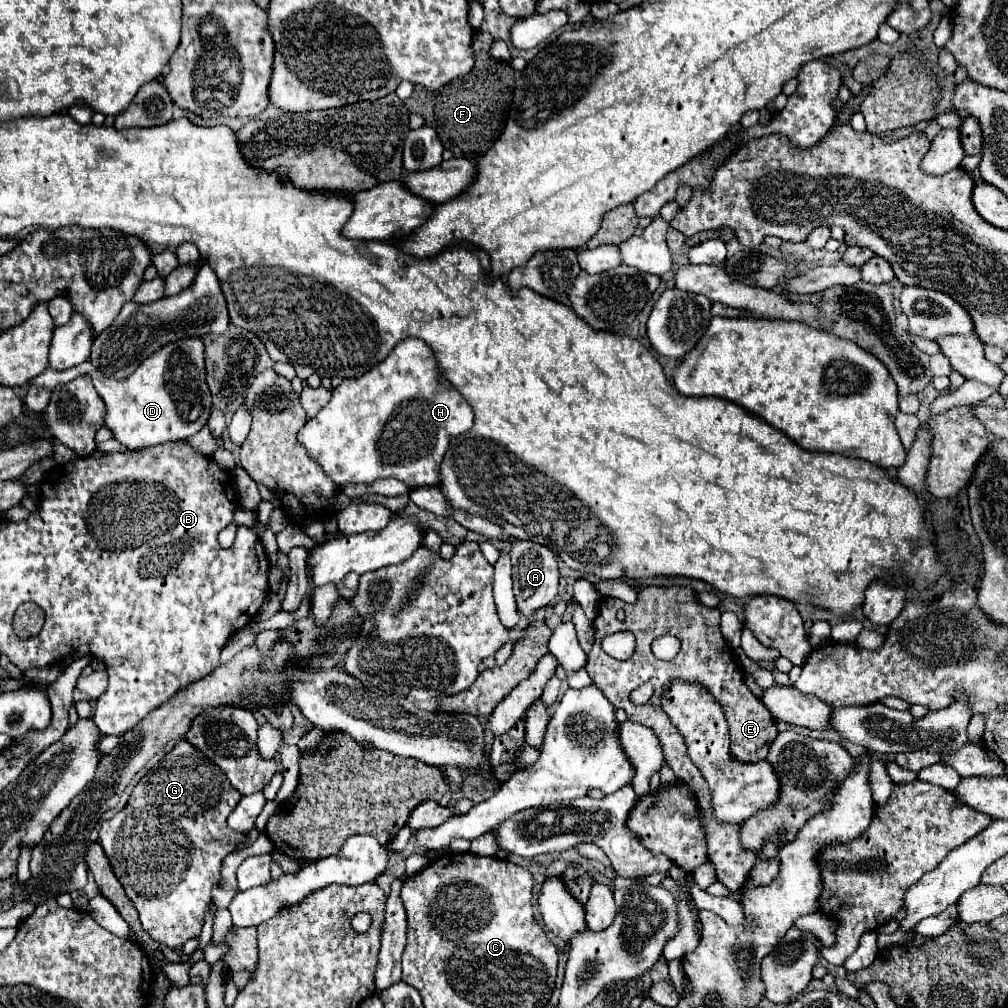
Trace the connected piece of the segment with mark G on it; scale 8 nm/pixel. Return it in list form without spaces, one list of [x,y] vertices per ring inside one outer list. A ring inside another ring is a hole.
[[[182,740],[180,744],[174,746],[172,752],[168,752],[168,754],[136,784],[136,788],[132,790],[132,796],[130,796],[128,804],[126,804],[120,812],[116,812],[112,820],[108,820],[108,822],[102,824],[102,830],[100,830],[100,844],[102,844],[106,856],[108,856],[110,864],[112,864],[112,870],[114,870],[116,878],[120,880],[120,884],[124,886],[128,898],[134,902],[134,906],[136,906],[136,910],[138,910],[138,914],[140,914],[140,924],[142,924],[144,932],[148,932],[148,936],[150,936],[152,940],[156,940],[158,944],[162,944],[162,946],[166,946],[166,948],[180,948],[180,946],[184,946],[186,940],[196,938],[196,936],[200,934],[200,928],[202,928],[202,924],[204,924],[206,906],[208,906],[208,902],[212,900],[212,898],[210,898],[210,890],[212,890],[212,886],[216,886],[218,880],[220,880],[220,866],[222,866],[222,860],[224,860],[226,854],[230,854],[230,852],[236,848],[236,844],[240,844],[240,842],[246,838],[246,836],[234,834],[234,832],[228,830],[228,826],[226,826],[226,818],[228,818],[228,814],[236,808],[236,802],[240,802],[240,798],[242,798],[242,794],[228,782],[226,774],[224,774],[214,762],[212,762],[210,758],[206,758],[200,750],[196,750],[192,744],[188,744],[186,740]]]

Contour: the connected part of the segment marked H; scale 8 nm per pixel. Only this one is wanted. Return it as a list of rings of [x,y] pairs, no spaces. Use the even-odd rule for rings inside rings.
[[[408,338],[396,346],[384,362],[360,378],[344,380],[332,390],[330,402],[310,418],[298,434],[300,446],[316,460],[324,474],[332,478],[338,488],[348,484],[374,484],[376,480],[396,478],[408,486],[408,490],[434,486],[438,482],[440,462],[448,450],[450,438],[472,428],[472,408],[450,388],[444,380],[436,380],[436,362],[432,350],[416,338]]]

